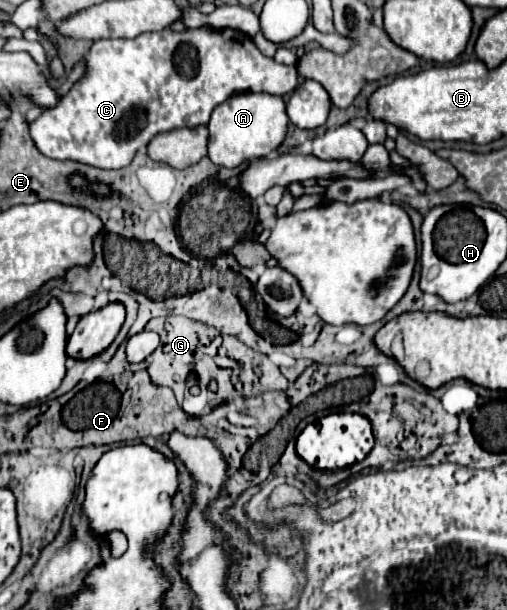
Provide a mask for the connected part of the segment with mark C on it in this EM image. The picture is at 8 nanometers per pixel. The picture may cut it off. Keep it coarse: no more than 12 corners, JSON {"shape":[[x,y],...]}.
{"shape":[[234,29],[98,39],[30,133],[52,159],[126,167],[294,65]]}

